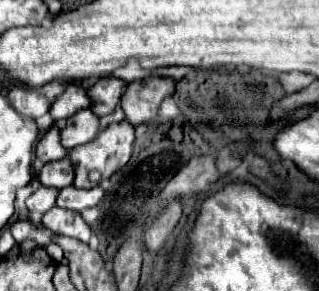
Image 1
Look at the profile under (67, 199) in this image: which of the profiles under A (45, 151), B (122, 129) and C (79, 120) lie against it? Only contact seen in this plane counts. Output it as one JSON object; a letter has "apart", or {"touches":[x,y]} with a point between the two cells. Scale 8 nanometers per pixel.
{"A":"apart","B":{"touches":[81,187]},"C":"apart"}

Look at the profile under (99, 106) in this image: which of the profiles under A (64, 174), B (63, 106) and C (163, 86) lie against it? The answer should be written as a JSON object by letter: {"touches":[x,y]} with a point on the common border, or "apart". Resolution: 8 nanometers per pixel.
{"A":"apart","B":{"touches":[90,98]},"C":{"touches":[123,93]}}

